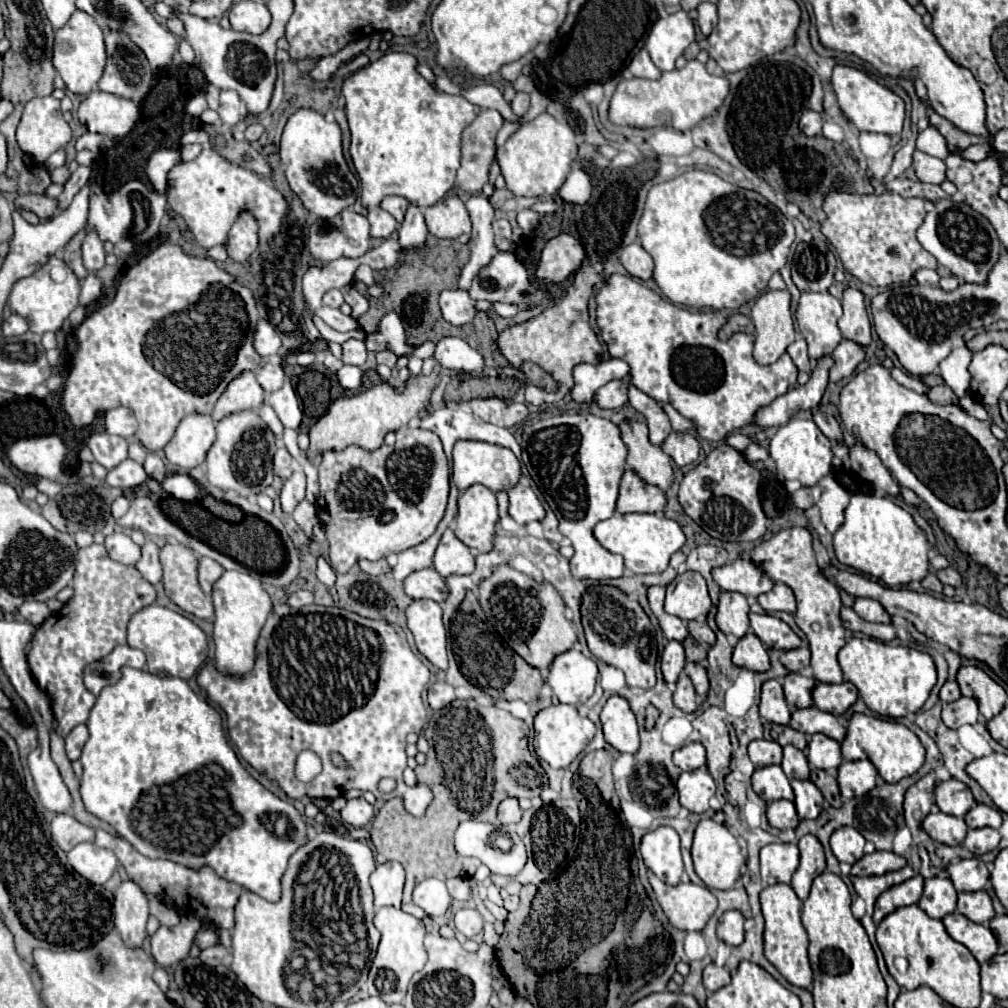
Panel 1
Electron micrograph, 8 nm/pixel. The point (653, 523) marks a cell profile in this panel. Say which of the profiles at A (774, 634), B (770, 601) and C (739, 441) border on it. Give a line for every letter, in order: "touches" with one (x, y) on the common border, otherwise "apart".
A: apart
B: apart
C: apart

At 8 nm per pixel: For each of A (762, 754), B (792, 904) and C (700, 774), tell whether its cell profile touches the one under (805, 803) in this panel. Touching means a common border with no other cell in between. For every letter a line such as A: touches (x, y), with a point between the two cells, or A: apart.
A: apart
B: apart
C: apart

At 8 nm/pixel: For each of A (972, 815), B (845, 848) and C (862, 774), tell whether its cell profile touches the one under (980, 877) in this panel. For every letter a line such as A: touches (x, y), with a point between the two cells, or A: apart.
A: apart
B: apart
C: apart

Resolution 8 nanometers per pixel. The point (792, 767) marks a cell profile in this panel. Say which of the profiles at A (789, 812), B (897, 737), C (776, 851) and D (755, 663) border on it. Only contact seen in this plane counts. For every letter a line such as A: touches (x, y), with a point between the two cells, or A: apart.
A: apart
B: apart
C: apart
D: apart

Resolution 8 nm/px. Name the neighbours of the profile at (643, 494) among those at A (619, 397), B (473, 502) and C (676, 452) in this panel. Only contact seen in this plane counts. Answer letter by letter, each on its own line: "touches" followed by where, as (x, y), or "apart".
A: apart
B: apart
C: apart

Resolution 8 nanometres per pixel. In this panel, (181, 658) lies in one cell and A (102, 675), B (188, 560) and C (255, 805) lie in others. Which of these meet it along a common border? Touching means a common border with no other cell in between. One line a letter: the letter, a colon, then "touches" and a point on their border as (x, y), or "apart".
A: touches (141, 651)
B: touches (186, 614)
C: touches (165, 675)

